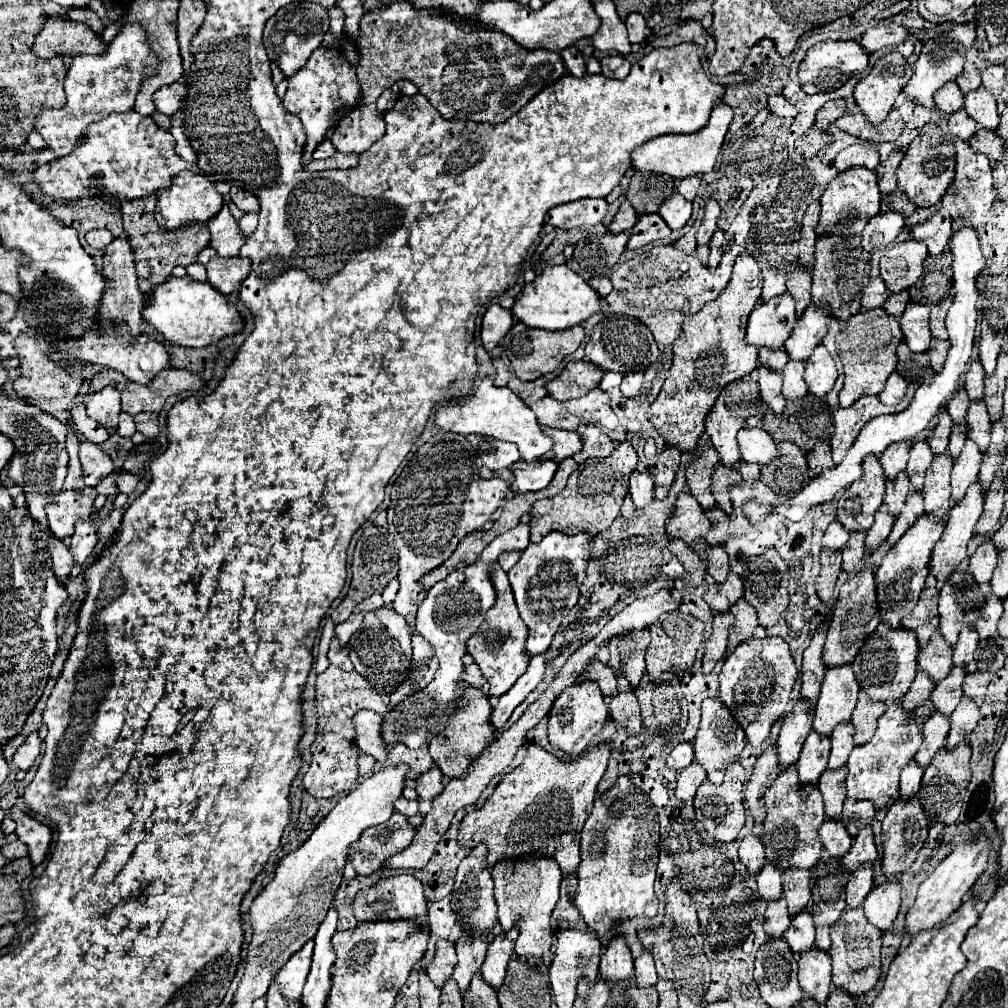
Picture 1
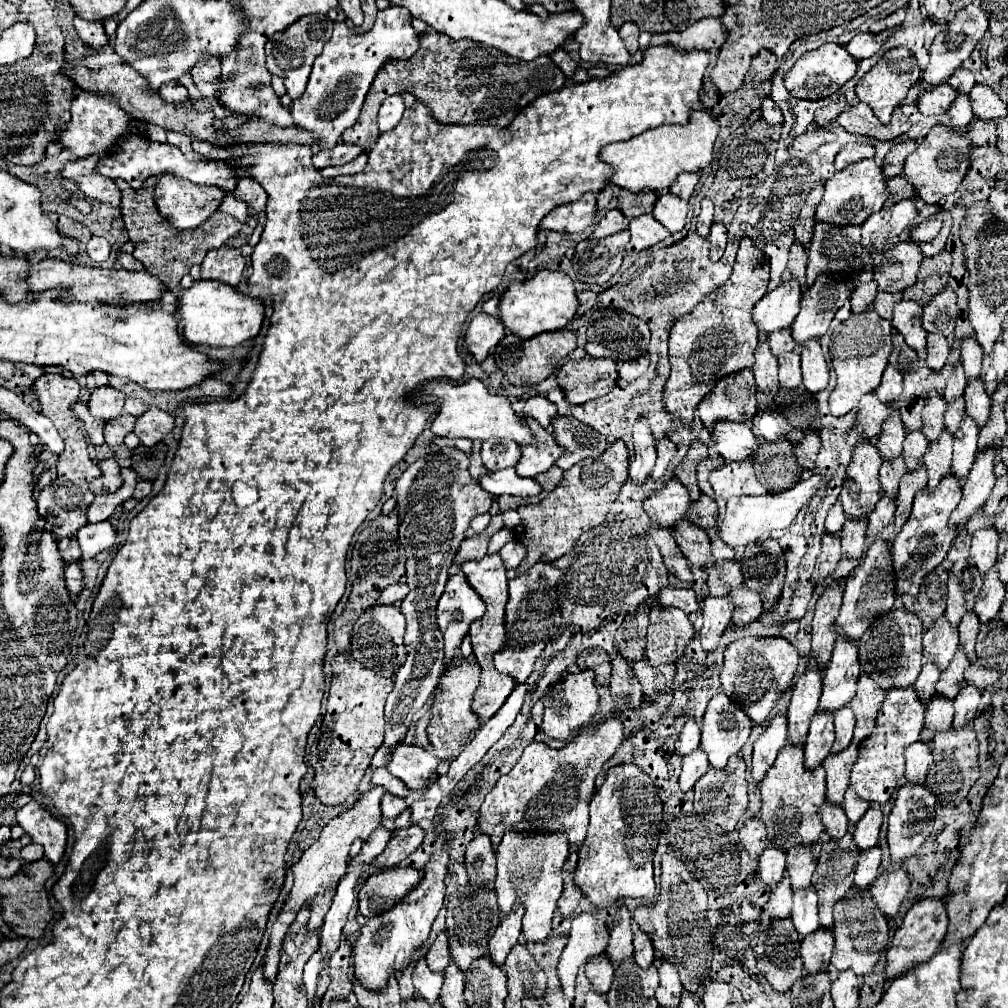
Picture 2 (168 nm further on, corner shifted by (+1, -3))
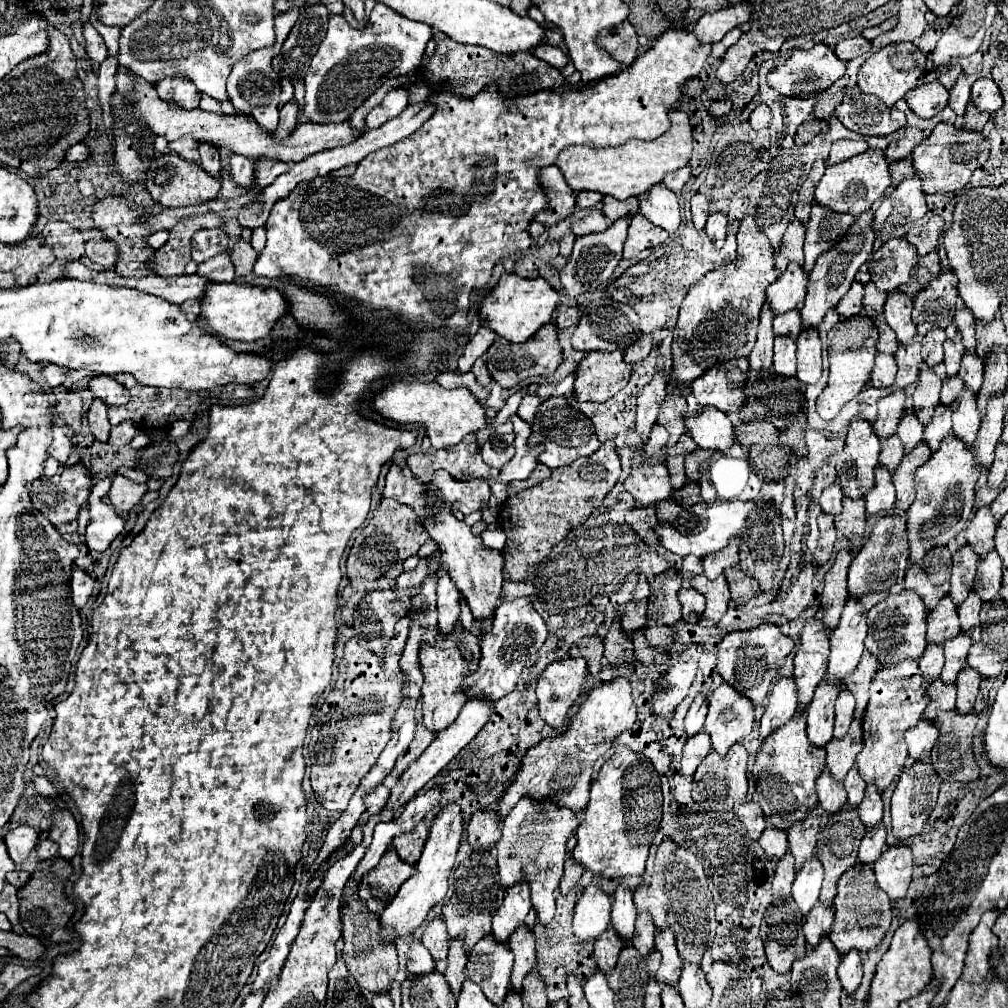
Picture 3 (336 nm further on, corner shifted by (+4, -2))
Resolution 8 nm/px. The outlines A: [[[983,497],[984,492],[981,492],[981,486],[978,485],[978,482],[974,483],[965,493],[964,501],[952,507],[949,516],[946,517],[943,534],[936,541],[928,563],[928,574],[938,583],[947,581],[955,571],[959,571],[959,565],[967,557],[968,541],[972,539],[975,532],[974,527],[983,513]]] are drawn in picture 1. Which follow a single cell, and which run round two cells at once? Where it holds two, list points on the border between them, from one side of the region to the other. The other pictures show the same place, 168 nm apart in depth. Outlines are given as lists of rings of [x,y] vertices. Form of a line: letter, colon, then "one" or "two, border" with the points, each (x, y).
A: one

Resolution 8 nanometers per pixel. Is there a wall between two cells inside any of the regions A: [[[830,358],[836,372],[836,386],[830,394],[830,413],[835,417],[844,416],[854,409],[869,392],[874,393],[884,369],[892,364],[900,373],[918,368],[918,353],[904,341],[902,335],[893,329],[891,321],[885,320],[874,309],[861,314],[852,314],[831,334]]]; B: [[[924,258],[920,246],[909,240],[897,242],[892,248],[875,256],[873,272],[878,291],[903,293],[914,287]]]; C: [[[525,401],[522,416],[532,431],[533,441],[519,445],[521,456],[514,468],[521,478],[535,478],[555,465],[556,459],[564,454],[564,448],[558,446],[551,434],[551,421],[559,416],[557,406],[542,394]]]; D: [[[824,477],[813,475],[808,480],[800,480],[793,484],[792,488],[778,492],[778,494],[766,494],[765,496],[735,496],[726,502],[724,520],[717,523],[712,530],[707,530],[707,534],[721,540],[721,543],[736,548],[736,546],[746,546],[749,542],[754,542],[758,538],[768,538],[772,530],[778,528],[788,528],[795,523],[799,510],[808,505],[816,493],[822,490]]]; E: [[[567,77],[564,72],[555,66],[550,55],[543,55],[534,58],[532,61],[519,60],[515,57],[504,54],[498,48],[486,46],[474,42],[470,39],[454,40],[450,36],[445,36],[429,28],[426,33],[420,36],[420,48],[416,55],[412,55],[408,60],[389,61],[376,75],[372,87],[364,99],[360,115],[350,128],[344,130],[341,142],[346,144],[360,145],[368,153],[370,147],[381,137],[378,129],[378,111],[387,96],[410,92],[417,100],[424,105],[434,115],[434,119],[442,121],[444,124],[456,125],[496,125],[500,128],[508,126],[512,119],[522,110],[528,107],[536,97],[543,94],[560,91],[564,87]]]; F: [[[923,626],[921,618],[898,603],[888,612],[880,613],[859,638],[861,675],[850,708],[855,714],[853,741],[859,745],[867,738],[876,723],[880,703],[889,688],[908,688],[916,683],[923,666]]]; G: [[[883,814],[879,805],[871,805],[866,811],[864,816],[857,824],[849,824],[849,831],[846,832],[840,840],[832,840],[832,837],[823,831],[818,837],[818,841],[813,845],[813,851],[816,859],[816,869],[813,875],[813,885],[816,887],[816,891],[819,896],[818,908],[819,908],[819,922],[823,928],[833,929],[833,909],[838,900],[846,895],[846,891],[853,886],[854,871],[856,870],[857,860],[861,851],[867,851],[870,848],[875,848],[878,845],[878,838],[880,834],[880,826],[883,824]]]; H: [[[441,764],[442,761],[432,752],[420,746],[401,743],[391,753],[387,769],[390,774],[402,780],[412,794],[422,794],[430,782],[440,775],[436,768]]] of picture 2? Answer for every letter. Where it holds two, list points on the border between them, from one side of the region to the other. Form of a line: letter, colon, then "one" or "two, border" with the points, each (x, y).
A: two, border (893, 329), (890, 336), (892, 347), (888, 356), (889, 363)
B: one
C: two, border (526, 418), (533, 418), (550, 431)
D: one
E: one
F: two, border (861, 671), (863, 670), (885, 691)
G: two, border (855, 825), (852, 829), (852, 839), (860, 851)
H: one

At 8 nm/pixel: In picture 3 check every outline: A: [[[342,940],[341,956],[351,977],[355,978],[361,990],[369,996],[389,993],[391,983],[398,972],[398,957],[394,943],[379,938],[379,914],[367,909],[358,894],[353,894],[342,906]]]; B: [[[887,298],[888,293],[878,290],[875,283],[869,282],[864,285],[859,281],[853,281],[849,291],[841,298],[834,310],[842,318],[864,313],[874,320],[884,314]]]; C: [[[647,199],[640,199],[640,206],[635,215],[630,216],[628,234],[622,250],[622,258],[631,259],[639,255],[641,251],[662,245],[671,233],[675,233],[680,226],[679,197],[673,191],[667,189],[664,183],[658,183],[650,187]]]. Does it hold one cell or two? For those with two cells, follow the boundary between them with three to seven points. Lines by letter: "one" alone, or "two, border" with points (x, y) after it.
A: one
B: two, border (865, 285), (862, 297), (863, 312)
C: two, border (638, 211), (650, 222), (660, 226), (669, 234)

